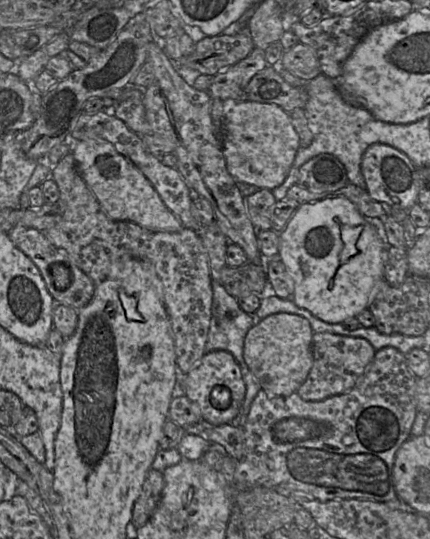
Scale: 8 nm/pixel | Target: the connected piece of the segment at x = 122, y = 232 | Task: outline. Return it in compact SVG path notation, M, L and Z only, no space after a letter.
M68 153L52 166L50 177L56 182L60 192L57 203L62 205L62 216L54 226L45 231L49 241L55 247L64 250L75 265L95 283L95 286L107 278L111 266L119 259L150 261L162 282L165 308L174 337L177 367L182 373L188 373L206 353L205 345L212 317L213 291L209 257L198 232L186 227L178 232L151 231L130 221L110 219L78 172L72 153Z

